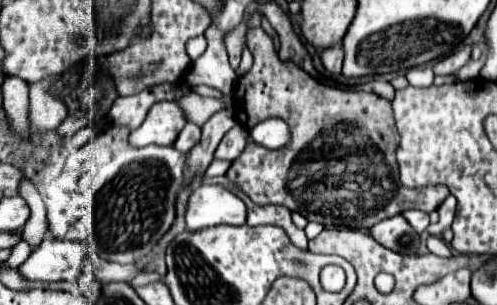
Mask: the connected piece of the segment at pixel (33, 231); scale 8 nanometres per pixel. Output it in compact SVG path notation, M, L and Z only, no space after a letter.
M24 176L24 180L20 180L20 196L30 206L30 218L24 224L24 240L32 248L36 248L44 240L44 234L48 230L48 224L46 224L46 208L44 208L44 202L42 202L40 194L34 188L34 184L26 176Z

